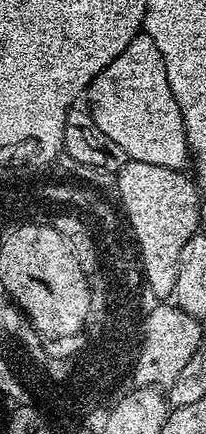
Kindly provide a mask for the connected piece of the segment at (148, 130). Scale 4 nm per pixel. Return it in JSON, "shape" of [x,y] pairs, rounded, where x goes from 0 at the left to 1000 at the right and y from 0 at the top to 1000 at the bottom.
{"shape":[[[675,76],[495,166],[476,166],[417,210],[422,251],[456,286],[612,350],[646,373],[786,378],[786,387],[893,392],[922,373],[922,339],[864,230],[825,207],[806,147],[767,101],[723,78]]]}

